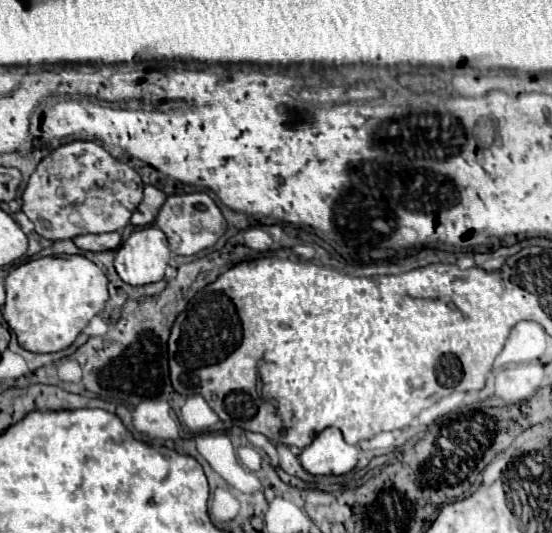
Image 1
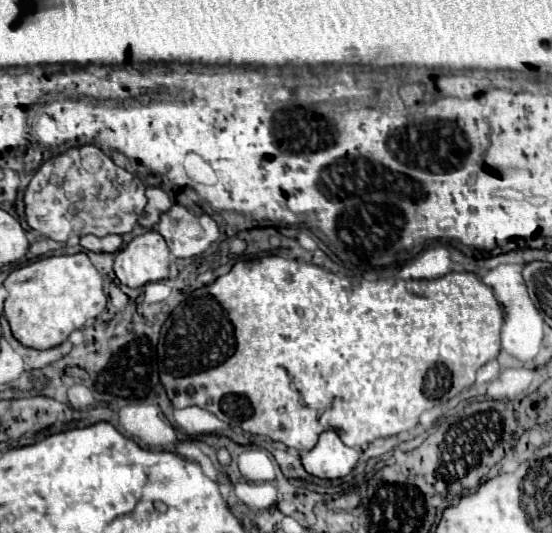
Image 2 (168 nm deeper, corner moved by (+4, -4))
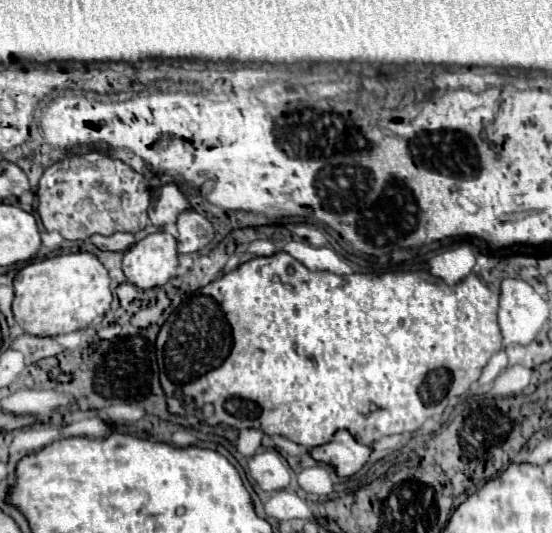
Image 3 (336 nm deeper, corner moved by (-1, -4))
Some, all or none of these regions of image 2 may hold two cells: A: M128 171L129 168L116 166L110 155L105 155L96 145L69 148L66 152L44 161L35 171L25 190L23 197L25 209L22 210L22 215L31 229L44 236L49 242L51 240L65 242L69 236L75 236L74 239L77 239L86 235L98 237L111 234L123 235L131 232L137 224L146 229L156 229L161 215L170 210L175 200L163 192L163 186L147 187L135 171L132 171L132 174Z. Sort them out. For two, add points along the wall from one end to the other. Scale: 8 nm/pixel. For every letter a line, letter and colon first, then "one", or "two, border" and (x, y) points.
A: two, border (146, 186), (144, 194), (147, 201), (137, 219), (138, 223)

